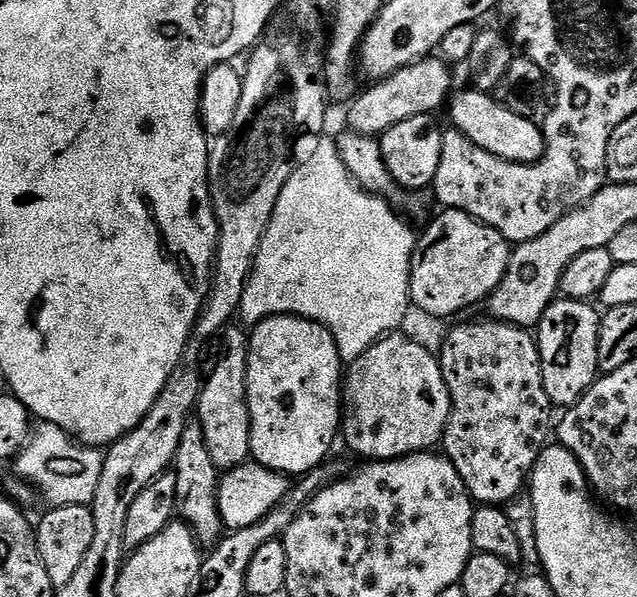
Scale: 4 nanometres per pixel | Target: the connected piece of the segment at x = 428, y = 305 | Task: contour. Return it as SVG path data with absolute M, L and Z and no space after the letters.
M457 209L437 212L427 225L428 230L419 234L412 256L411 304L432 317L452 317L479 301L487 302L506 275L509 241L494 231L494 227L483 225L469 213Z

